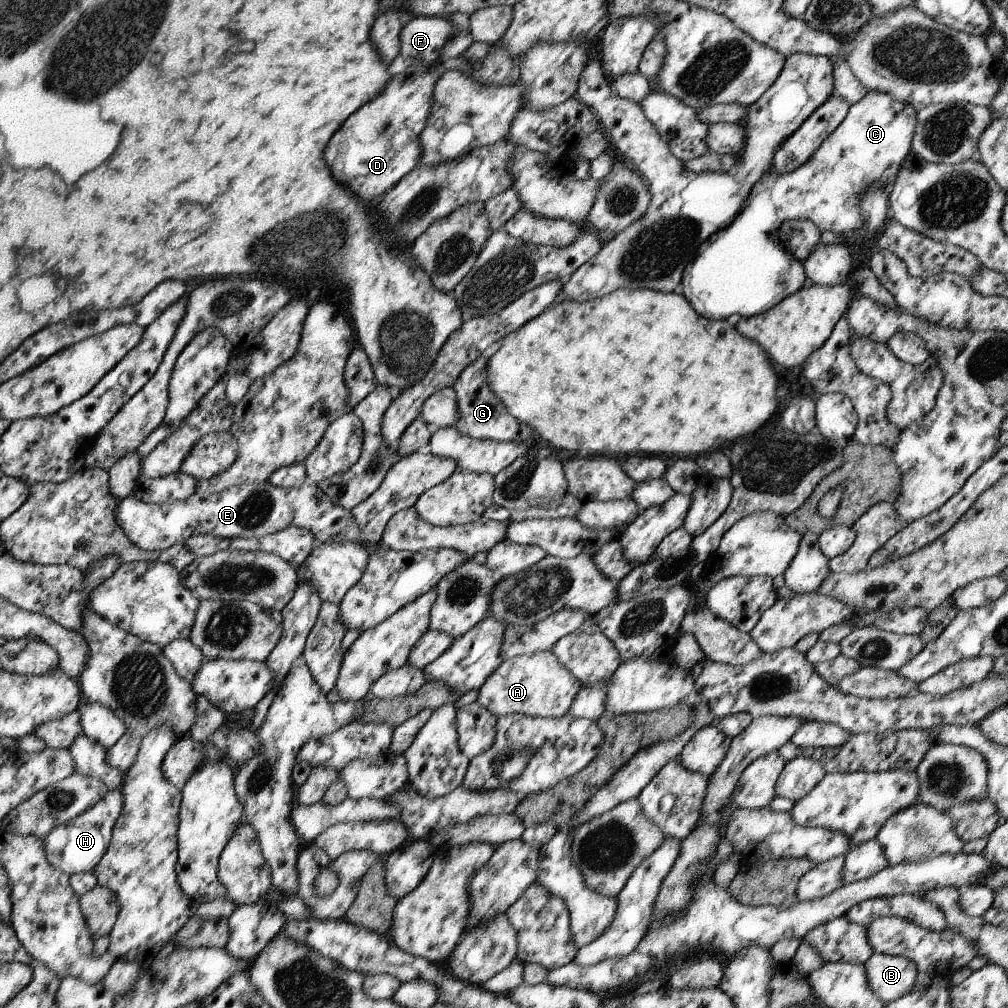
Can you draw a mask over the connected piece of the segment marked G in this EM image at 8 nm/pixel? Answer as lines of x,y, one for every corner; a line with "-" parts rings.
500,342
494,343
491,349
484,355
480,355
471,362
460,374
459,379
452,388
458,394
459,419
454,427
466,436
476,439
492,439
495,441
516,441
524,443
532,436
532,428
524,422
518,422
517,418
507,409
507,405
491,389
488,380
487,362
488,358
501,347

